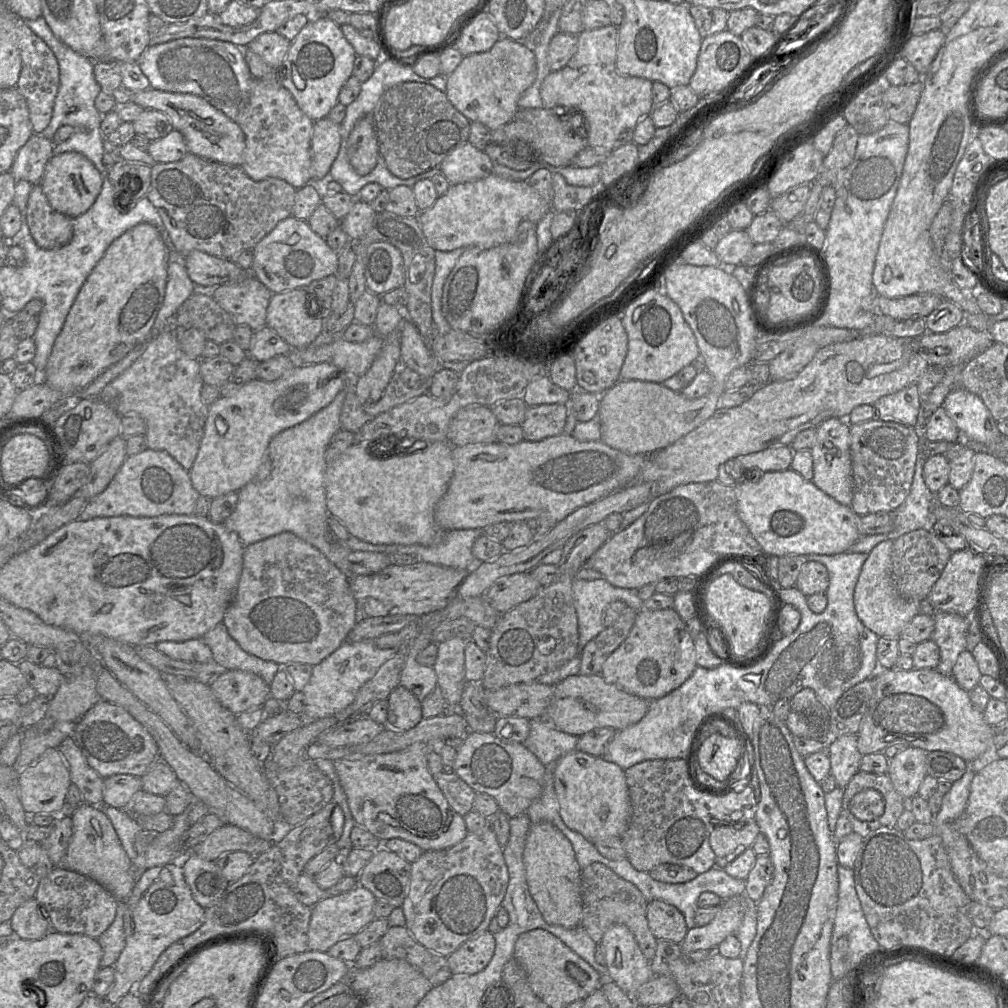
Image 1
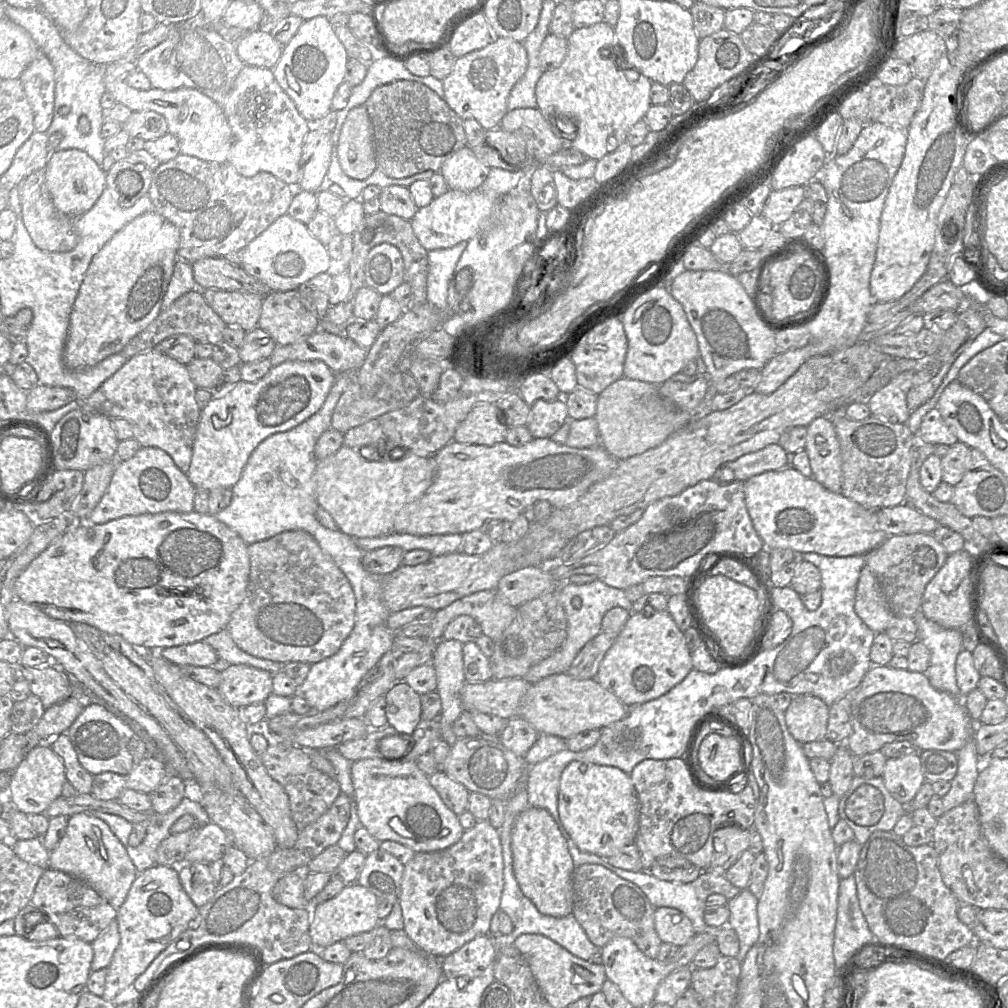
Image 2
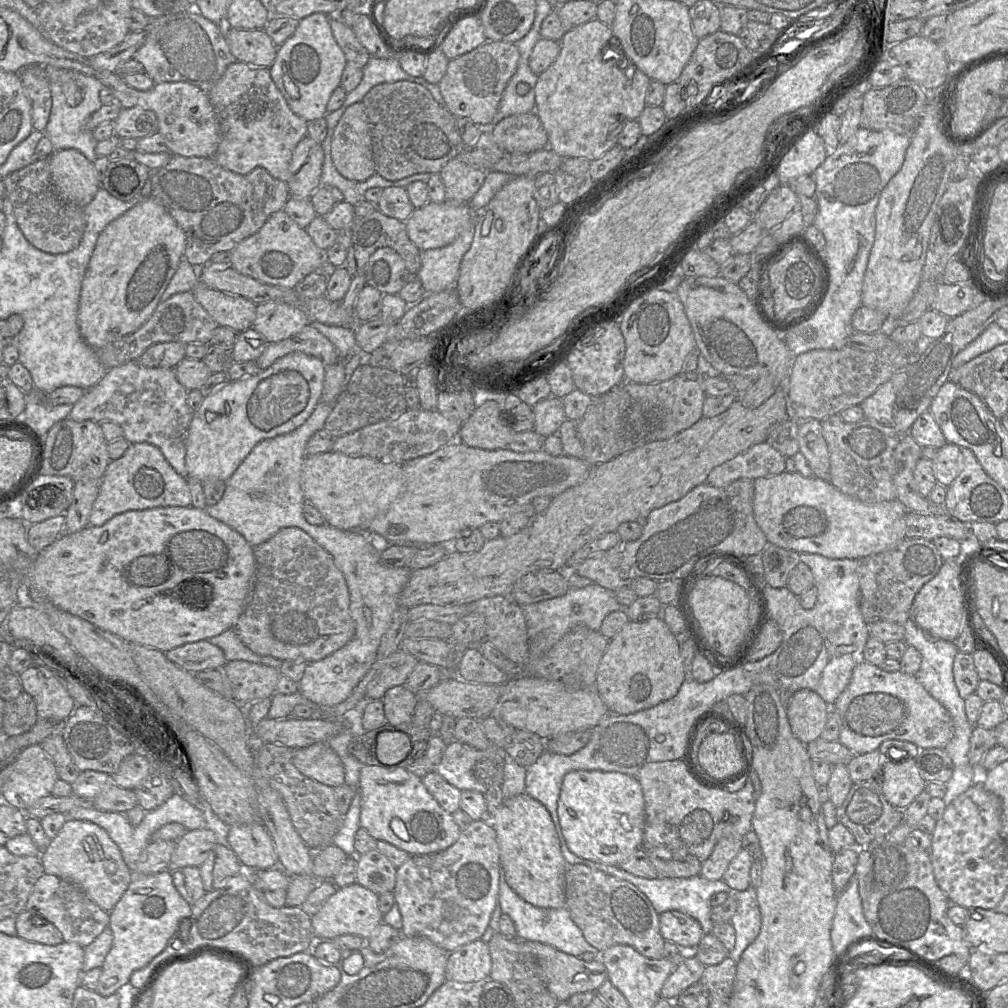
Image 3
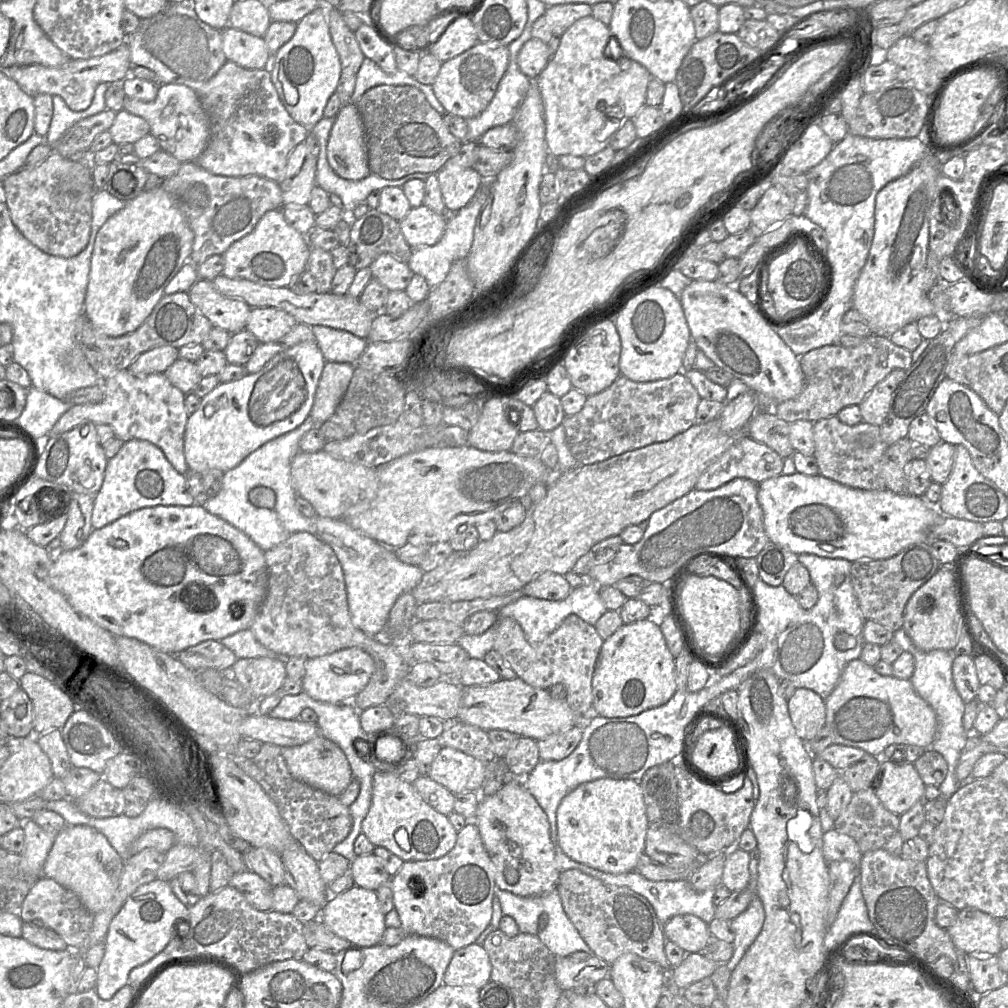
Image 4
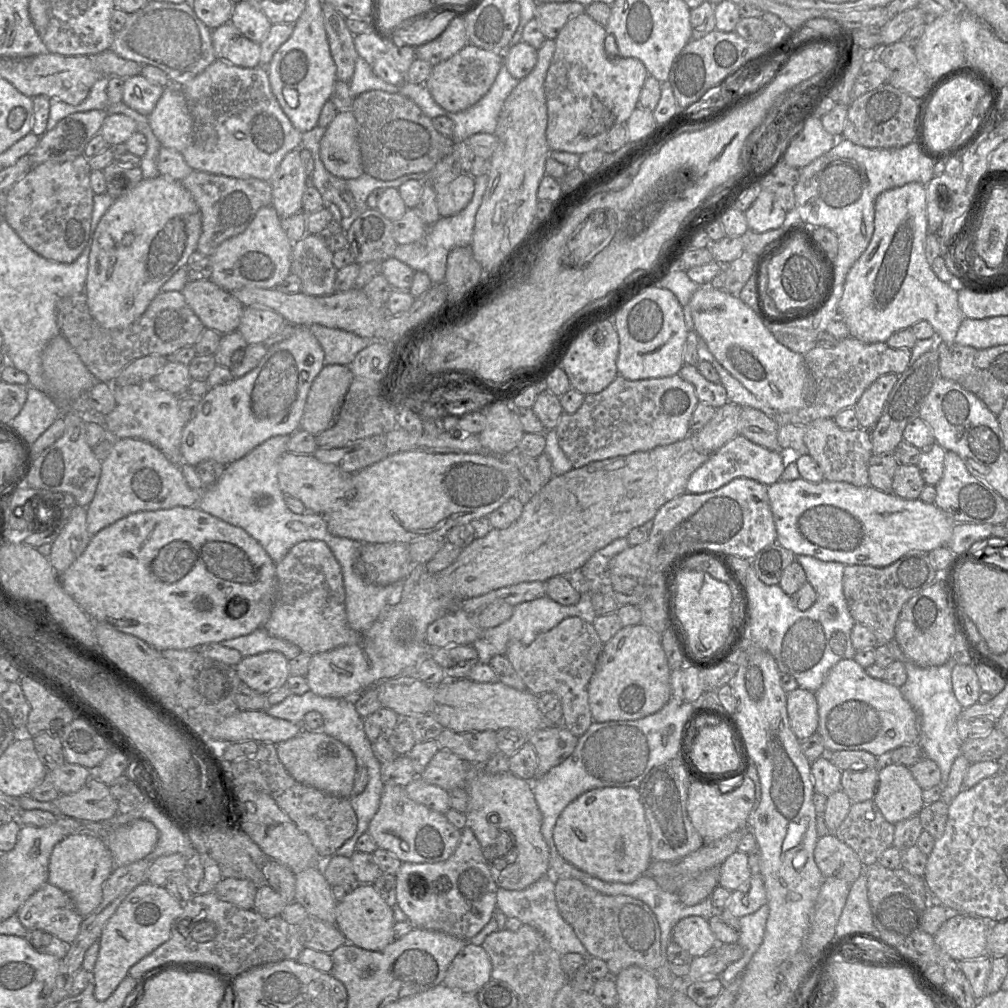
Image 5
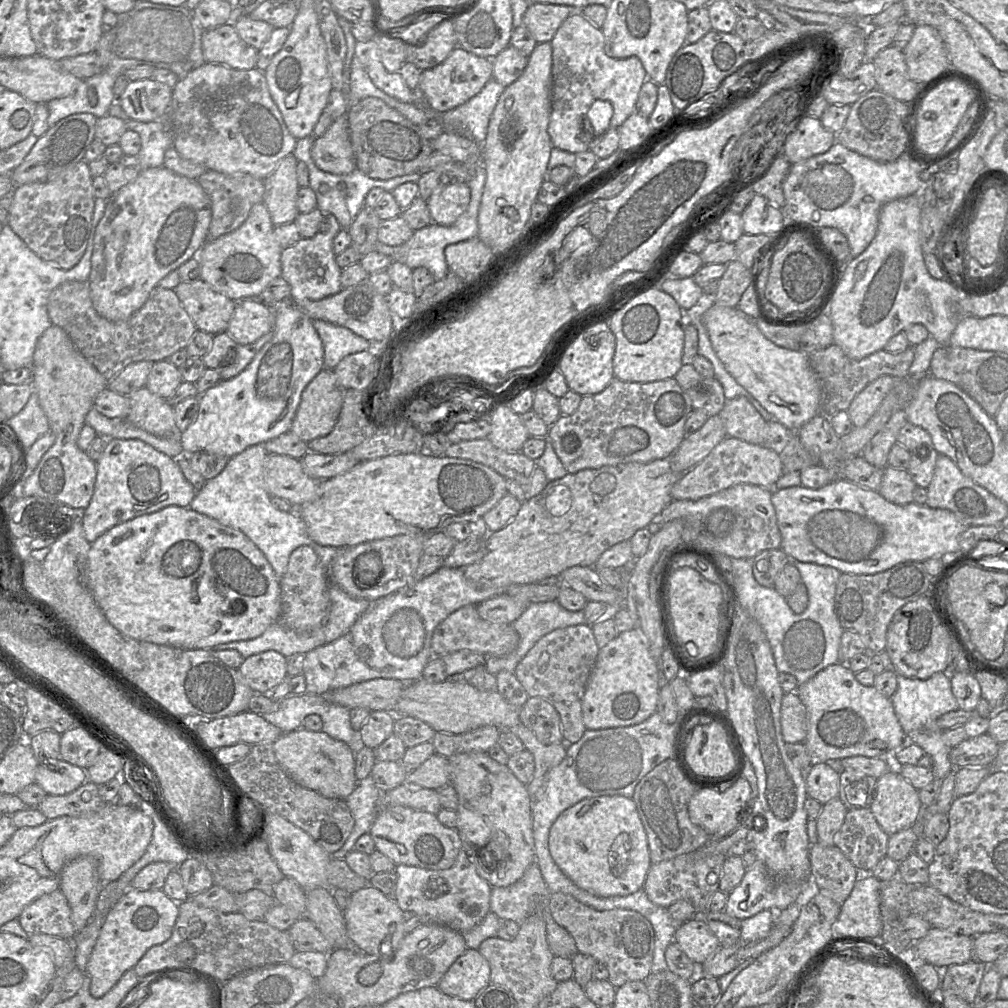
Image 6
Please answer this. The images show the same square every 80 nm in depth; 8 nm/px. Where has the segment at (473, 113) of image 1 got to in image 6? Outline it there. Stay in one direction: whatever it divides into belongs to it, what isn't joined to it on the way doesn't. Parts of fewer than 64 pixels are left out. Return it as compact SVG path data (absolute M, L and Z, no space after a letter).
M456 47L439 65L424 70L420 76L418 93L426 107L436 113L444 113L456 108L477 95L492 79L493 58L477 56Z

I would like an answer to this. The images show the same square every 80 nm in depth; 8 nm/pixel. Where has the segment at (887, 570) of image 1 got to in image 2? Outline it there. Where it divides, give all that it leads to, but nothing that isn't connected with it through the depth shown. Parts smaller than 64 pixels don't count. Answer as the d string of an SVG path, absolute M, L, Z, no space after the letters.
M867 565L860 572L854 609L863 623L875 633L885 632L896 617L889 609L879 583Z

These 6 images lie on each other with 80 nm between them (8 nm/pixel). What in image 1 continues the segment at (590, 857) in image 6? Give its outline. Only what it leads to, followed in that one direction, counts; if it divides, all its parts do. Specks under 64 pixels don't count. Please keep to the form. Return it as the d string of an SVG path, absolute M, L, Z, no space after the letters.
M579 750L562 755L553 765L554 789L559 802L559 812L565 825L580 833L589 842L610 837L621 837L631 817L631 802L624 770L615 763Z

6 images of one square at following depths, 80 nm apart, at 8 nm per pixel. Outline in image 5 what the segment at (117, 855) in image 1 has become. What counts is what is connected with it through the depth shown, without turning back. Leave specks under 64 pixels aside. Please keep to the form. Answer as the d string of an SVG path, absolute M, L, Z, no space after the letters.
M88 833L73 834L53 848L48 864L48 882L68 894L85 918L100 904L102 885L114 869L112 855L102 838Z

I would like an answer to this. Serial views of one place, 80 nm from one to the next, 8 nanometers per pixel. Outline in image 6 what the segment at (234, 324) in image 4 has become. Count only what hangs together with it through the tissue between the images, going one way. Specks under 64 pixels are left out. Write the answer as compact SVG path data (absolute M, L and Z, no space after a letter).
M201 279L181 282L173 291L197 331L210 335L226 332L236 302L215 292Z

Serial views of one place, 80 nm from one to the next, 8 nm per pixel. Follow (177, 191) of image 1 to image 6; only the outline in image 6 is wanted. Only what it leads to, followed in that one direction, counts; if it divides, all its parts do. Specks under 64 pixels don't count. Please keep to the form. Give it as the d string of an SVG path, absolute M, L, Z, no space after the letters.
M207 170L196 180L211 201L212 217L208 240L216 239L239 228L247 219L252 206L263 202L264 181L250 174L224 174Z

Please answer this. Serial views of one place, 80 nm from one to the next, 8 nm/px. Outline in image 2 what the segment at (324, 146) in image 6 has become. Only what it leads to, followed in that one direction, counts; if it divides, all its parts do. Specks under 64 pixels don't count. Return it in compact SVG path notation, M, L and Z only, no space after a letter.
M365 104L349 111L340 131L337 155L341 169L351 178L364 180L376 169L373 125Z

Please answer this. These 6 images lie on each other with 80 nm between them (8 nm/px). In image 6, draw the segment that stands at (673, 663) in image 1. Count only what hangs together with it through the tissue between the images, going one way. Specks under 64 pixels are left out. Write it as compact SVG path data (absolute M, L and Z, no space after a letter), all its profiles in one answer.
M639 628L618 633L599 649L582 699L582 718L588 730L632 726L657 710L662 685L661 670L650 655L648 641Z

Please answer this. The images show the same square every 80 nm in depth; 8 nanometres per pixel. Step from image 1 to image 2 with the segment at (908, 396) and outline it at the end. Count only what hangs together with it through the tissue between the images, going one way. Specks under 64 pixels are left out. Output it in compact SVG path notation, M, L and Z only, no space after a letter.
M905 371L874 393L868 402L871 415L890 423L906 424L911 412L906 396L913 385L914 371Z

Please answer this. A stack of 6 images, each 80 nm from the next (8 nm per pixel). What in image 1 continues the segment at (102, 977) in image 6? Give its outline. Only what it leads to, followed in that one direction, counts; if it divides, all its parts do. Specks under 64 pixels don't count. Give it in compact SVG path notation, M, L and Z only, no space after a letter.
M166 864L147 869L141 873L131 895L126 900L124 914L124 931L126 943L118 960L111 967L114 968L113 985L106 996L106 1000L114 1005L119 1002L135 982L140 982L153 968L160 955L173 943L197 931L205 921L205 909L194 899L185 880L183 868L173 864Z

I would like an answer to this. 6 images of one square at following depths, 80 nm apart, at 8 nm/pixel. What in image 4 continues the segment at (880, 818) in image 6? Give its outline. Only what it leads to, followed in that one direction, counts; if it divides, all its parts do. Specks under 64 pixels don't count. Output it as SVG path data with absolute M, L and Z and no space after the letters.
M882 760L874 791L882 805L900 816L918 801L924 800L926 785L920 778L914 764L894 764Z

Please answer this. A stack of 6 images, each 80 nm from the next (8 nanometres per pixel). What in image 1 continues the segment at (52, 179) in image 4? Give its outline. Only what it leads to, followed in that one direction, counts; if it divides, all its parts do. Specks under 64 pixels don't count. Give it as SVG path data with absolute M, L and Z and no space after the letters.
M41 184L32 185L26 220L33 239L45 250L67 245L73 237L73 218L57 212L50 205Z

